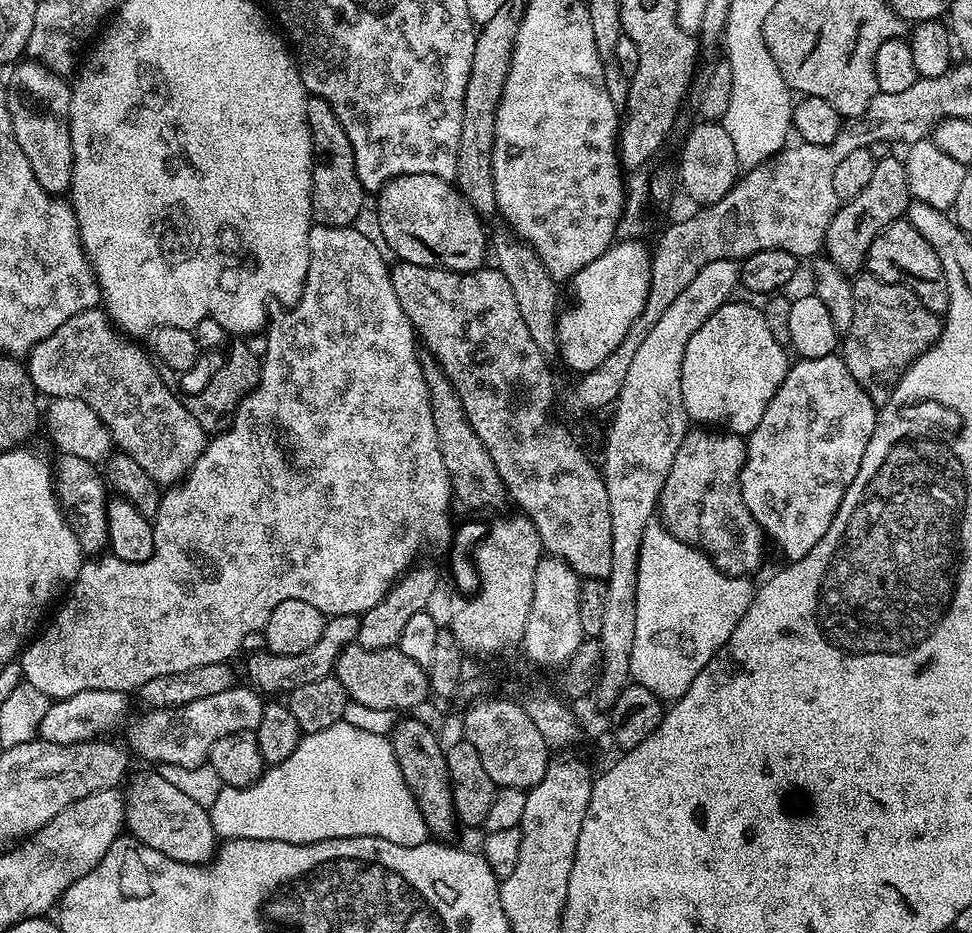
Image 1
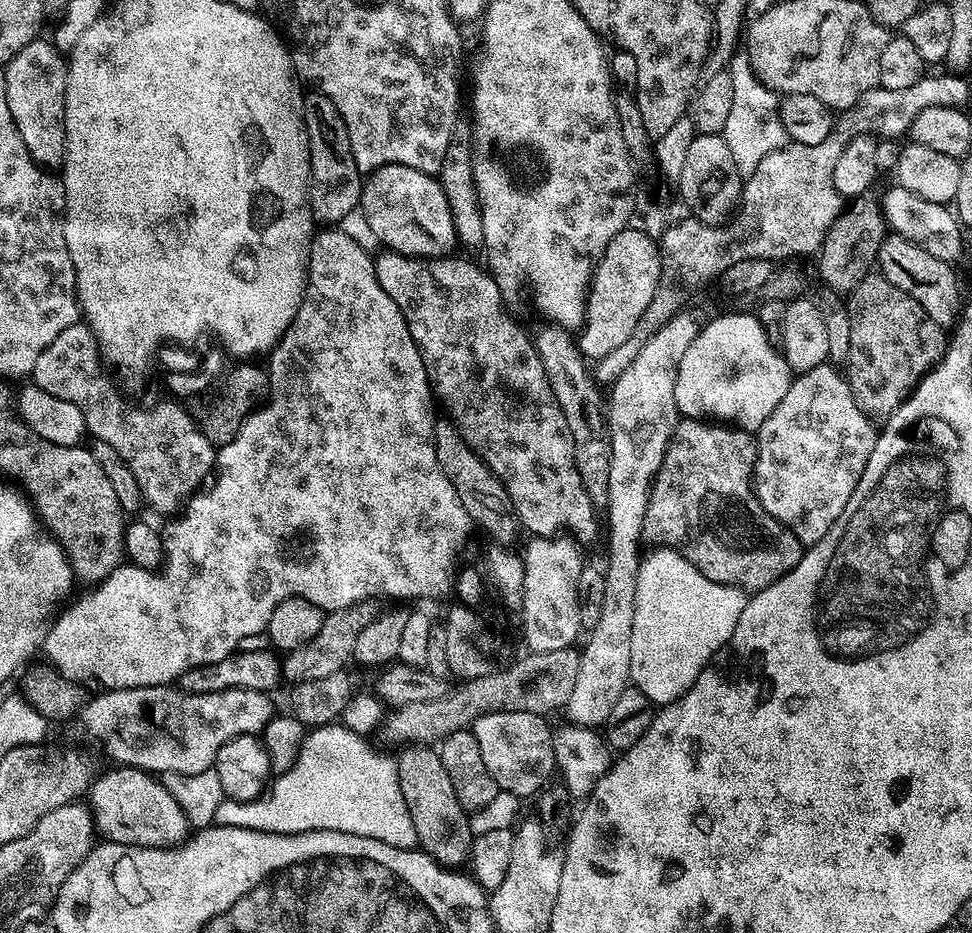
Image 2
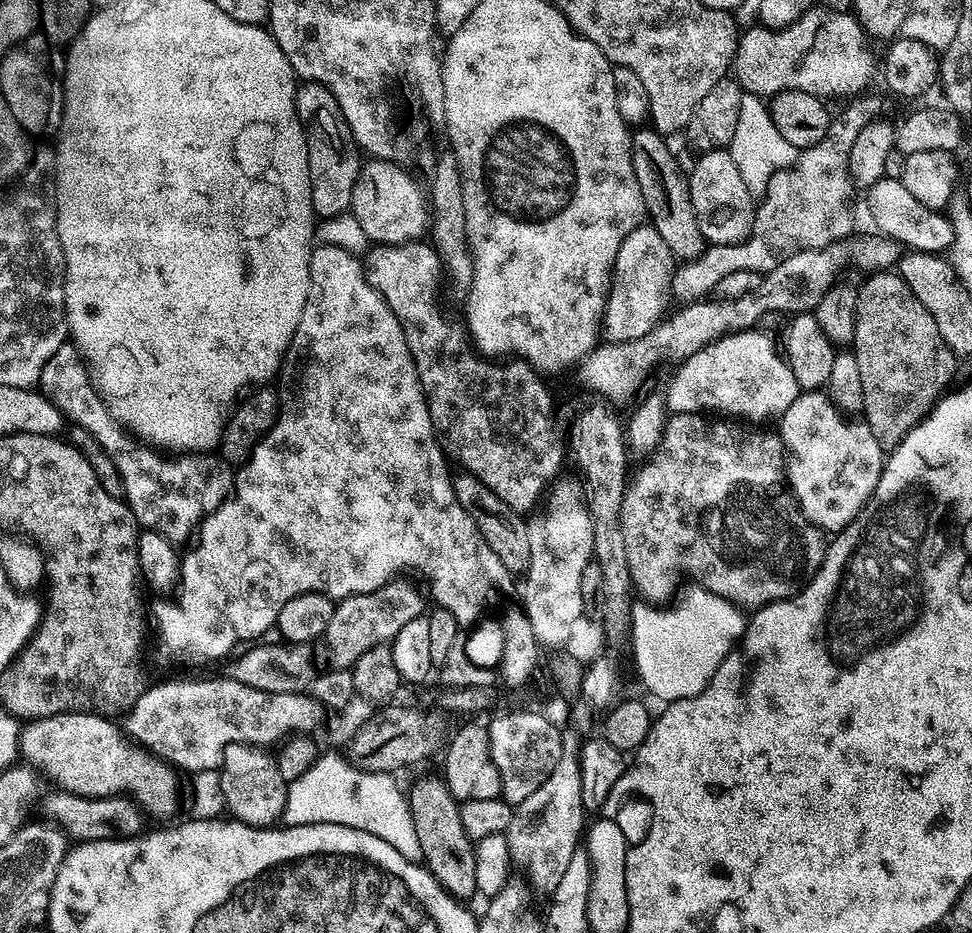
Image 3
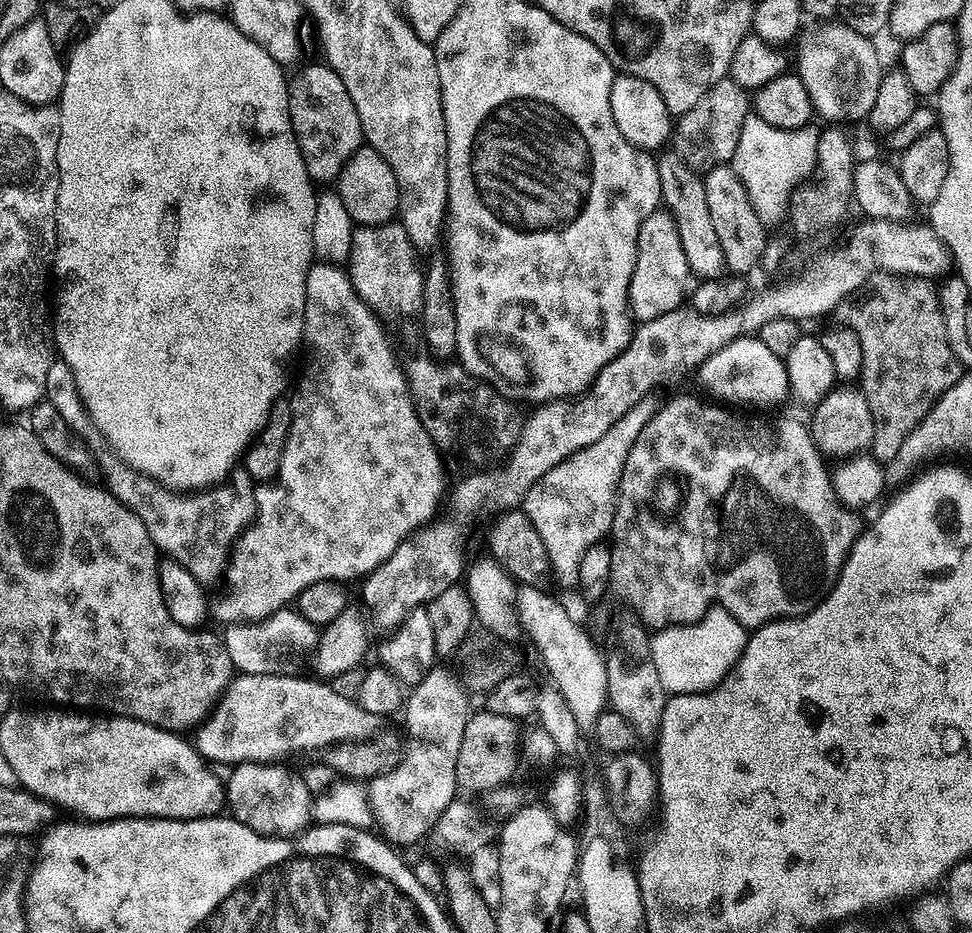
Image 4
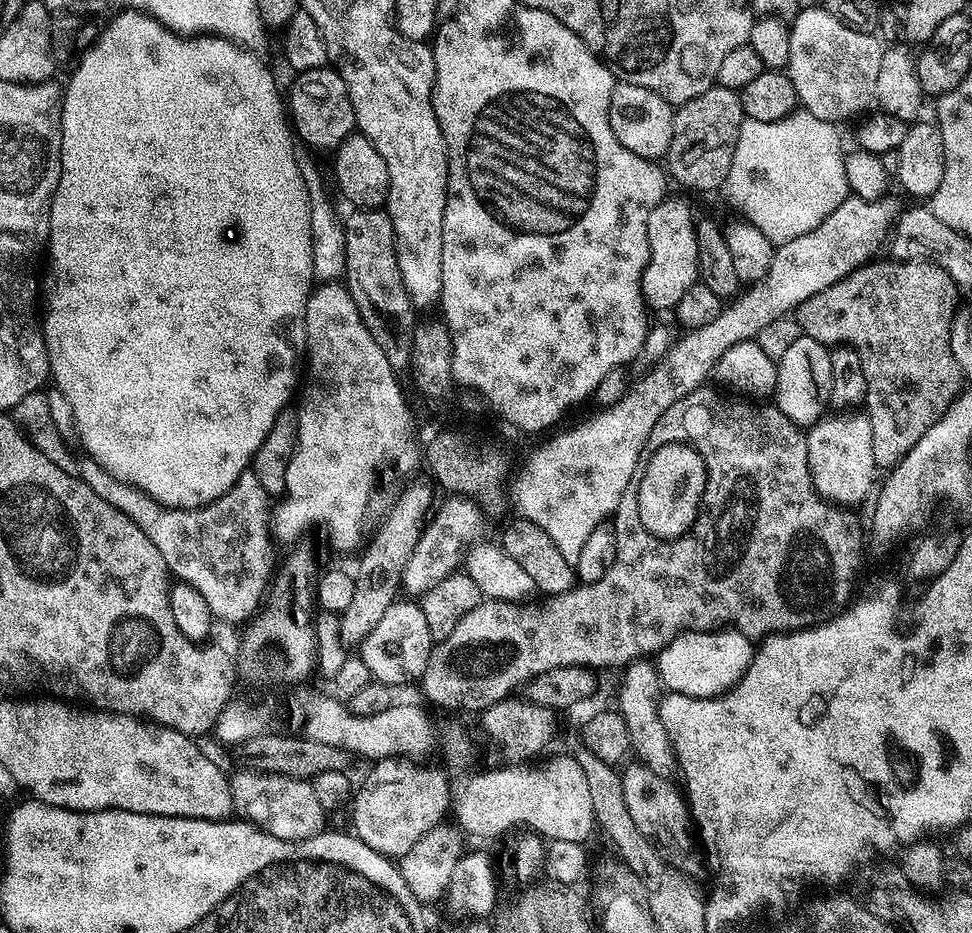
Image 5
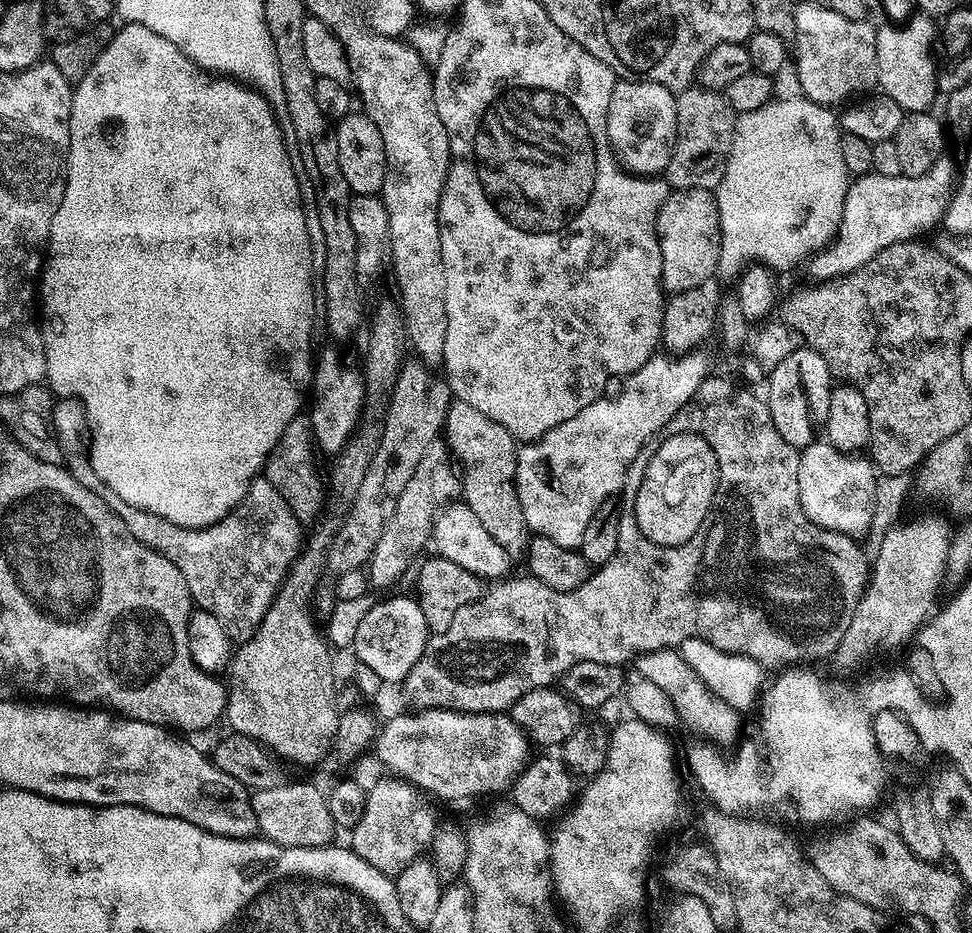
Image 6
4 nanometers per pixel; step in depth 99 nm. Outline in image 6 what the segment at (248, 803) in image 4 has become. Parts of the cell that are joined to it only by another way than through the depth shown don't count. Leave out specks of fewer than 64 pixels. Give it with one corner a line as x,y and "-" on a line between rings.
292,784
267,788
251,793
251,804
259,835
287,848
323,848
331,845
332,832
337,831
330,818
327,795
312,784

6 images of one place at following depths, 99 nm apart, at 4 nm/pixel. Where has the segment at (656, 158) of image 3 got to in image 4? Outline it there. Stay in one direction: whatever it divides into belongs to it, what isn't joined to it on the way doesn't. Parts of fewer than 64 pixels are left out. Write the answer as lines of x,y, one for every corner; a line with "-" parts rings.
666,150
660,155
656,160
656,170
659,178
661,203
675,221
689,271
699,279
716,279
723,275
726,265
722,248
718,243
718,236
714,226
711,225
704,181
699,173
686,166
684,160
675,151

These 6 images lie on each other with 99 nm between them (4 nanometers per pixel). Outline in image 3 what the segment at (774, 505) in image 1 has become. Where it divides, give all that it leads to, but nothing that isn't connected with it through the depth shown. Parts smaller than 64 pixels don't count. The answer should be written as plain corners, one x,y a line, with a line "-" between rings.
824,390
801,391
778,420
778,435
790,453
790,465
786,472
789,482
792,482
792,492
796,495
795,503
804,519
828,534
841,532
863,510
878,486
878,478
884,473
885,449
878,446
878,438
874,438
867,424
855,424
852,420
855,419
846,418
845,413
832,404

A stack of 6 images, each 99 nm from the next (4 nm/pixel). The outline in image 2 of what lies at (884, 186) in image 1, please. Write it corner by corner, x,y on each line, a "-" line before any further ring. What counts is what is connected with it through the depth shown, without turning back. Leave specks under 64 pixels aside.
867,195
855,197
847,210
841,211
834,226
830,228
819,250
820,276
832,292
851,294
858,282
865,280
873,271
880,255
880,246
886,235
886,225
879,199
868,200

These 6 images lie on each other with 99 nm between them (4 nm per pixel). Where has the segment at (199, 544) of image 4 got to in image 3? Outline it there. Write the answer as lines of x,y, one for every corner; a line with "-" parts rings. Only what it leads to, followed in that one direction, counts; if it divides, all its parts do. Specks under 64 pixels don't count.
66,342
62,346
58,346
58,350
51,356
50,362
46,362
46,366
42,366
38,388
44,393
44,397
60,411
60,415
65,421
82,426
82,430
90,430
90,434
94,434
94,439
98,441
98,446
102,446
102,450
106,450
106,454
110,454
110,462
114,462
118,474
122,474
124,500
141,529
162,534
162,538
166,538
171,544
183,546
191,536
193,539
194,533
204,523
205,517
211,515
212,512
217,512
220,505
228,499
233,491
233,465
219,455
182,454
177,458
169,458
137,440
124,425
119,424
110,414
108,407
104,405
104,400
95,386
92,385
84,357
80,355
75,344

